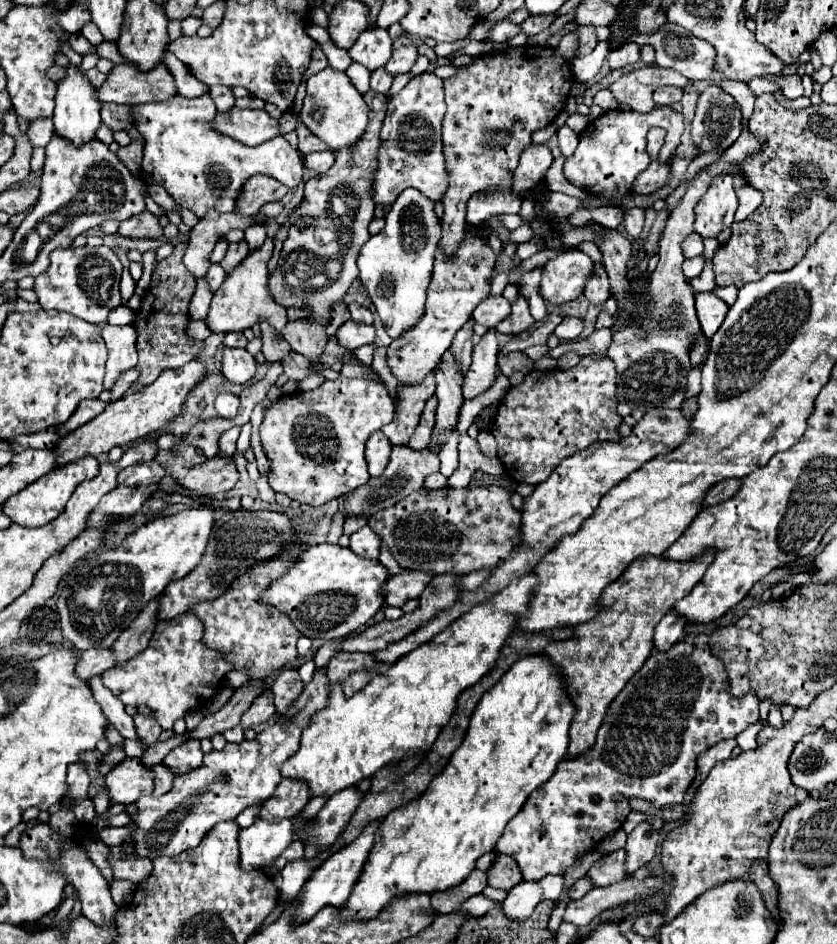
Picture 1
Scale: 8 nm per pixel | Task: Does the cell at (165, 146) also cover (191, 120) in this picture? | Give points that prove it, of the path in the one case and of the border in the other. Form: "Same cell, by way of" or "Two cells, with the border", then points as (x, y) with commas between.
Same cell, by way of (177, 137)

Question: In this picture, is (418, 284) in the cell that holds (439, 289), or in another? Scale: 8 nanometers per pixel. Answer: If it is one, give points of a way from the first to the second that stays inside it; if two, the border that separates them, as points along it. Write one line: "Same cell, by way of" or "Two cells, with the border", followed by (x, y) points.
Two cells, with the border (417, 325), (425, 314), (427, 291), (432, 279), (435, 253), (438, 249)

